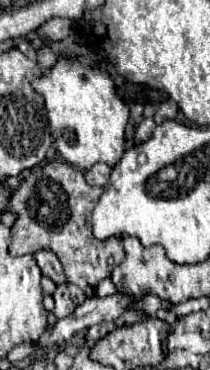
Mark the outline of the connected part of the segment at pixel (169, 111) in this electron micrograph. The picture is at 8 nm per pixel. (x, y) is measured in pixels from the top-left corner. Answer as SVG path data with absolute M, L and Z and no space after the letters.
M165 101L157 107L155 111L155 123L161 123L161 119L173 119L177 115L177 103L175 101Z

